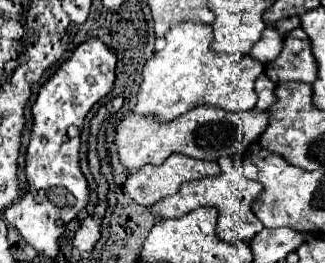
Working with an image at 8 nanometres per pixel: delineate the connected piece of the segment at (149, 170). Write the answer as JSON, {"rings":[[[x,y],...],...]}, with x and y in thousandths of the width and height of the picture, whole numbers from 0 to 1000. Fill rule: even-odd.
{"rings":[[[526,589],[502,627],[446,627],[428,658],[397,665],[385,726],[397,749],[446,787],[477,779],[489,757],[538,734],[557,696],[588,681],[631,681],[674,665],[680,643],[668,612],[588,605],[575,589]]]}

